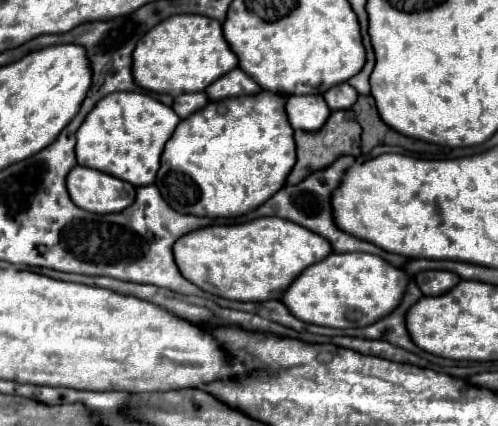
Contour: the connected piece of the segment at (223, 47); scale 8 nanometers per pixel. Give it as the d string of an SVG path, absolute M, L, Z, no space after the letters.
M174 15L150 29L134 49L134 79L142 89L156 93L204 91L214 79L238 67L238 59L228 47L222 25L202 15Z

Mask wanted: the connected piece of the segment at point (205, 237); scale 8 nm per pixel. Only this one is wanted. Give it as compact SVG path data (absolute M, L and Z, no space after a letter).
M260 217L244 225L232 225L232 227L204 227L194 233L188 233L186 237L180 237L174 243L174 257L180 267L180 273L190 279L200 289L224 297L224 299L236 299L236 301L268 301L268 299L282 299L286 289L292 285L292 281L310 265L326 259L332 253L330 243L326 239L306 231L304 227L298 227L298 223L290 223L288 219L280 217Z

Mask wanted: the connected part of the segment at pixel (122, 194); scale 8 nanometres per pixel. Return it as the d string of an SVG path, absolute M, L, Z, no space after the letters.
M80 165L68 173L66 187L76 207L98 215L122 213L136 197L136 189L130 183Z

